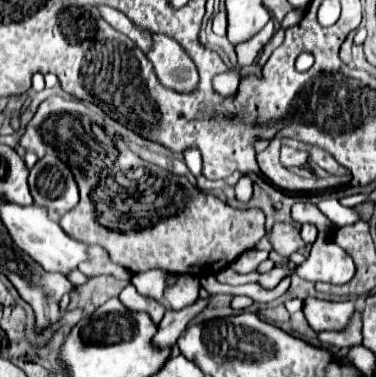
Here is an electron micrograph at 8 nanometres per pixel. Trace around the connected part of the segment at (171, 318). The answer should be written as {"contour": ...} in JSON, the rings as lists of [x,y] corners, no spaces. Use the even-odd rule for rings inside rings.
{"contour":[[[197,300],[193,306],[187,306],[179,312],[175,310],[167,310],[159,328],[157,328],[157,334],[153,336],[153,346],[155,348],[171,348],[175,346],[177,338],[181,336],[181,332],[187,328],[187,324],[207,306],[207,300]]]}

